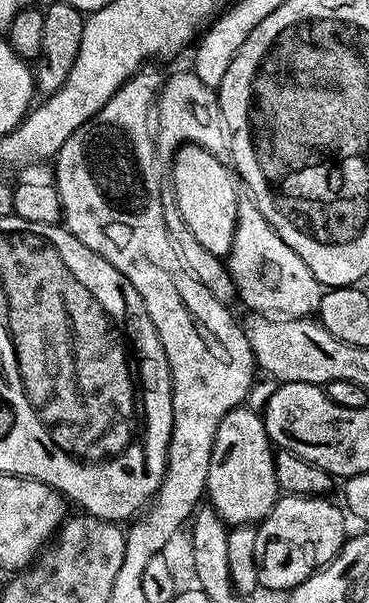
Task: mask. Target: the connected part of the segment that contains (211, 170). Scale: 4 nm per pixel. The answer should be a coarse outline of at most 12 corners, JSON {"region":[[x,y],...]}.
{"region":[[178,146],[171,185],[179,216],[224,259],[237,227],[230,167]]}

